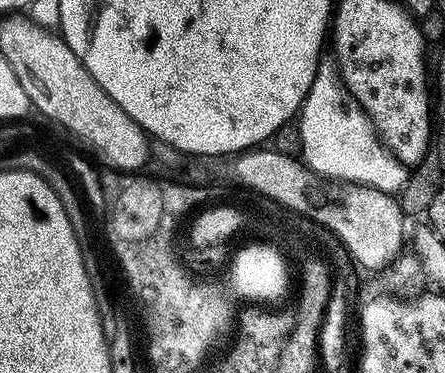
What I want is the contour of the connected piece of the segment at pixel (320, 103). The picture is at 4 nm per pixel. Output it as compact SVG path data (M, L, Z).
M322 59L317 65L313 85L301 106L300 120L300 159L326 181L365 184L390 194L400 193L409 181L410 169L385 149L373 123L357 105L357 99L345 89L345 83L341 81L332 59Z

